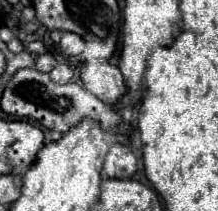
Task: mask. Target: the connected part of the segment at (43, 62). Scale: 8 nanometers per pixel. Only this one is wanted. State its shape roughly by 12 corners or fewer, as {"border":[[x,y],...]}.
{"border":[[51,53],[35,57],[35,67],[49,73],[57,61]]}

